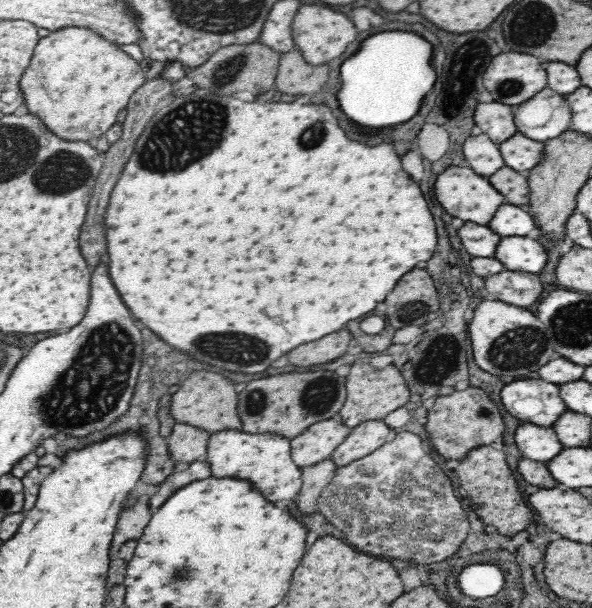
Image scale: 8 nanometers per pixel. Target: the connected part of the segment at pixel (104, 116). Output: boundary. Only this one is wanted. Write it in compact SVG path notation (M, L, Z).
M69 27L50 32L34 47L30 65L20 79L20 91L28 113L42 121L46 129L58 138L70 142L90 141L100 138L117 121L118 113L127 107L129 99L138 88L148 81L141 65L130 55L92 30Z

